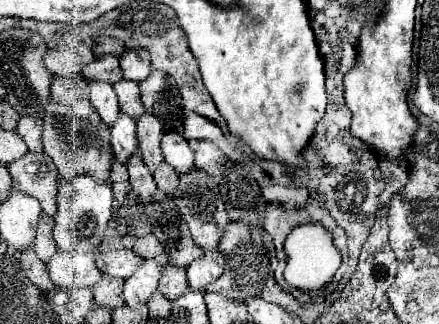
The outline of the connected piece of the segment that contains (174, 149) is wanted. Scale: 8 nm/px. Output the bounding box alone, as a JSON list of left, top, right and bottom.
[162,131,194,173]

